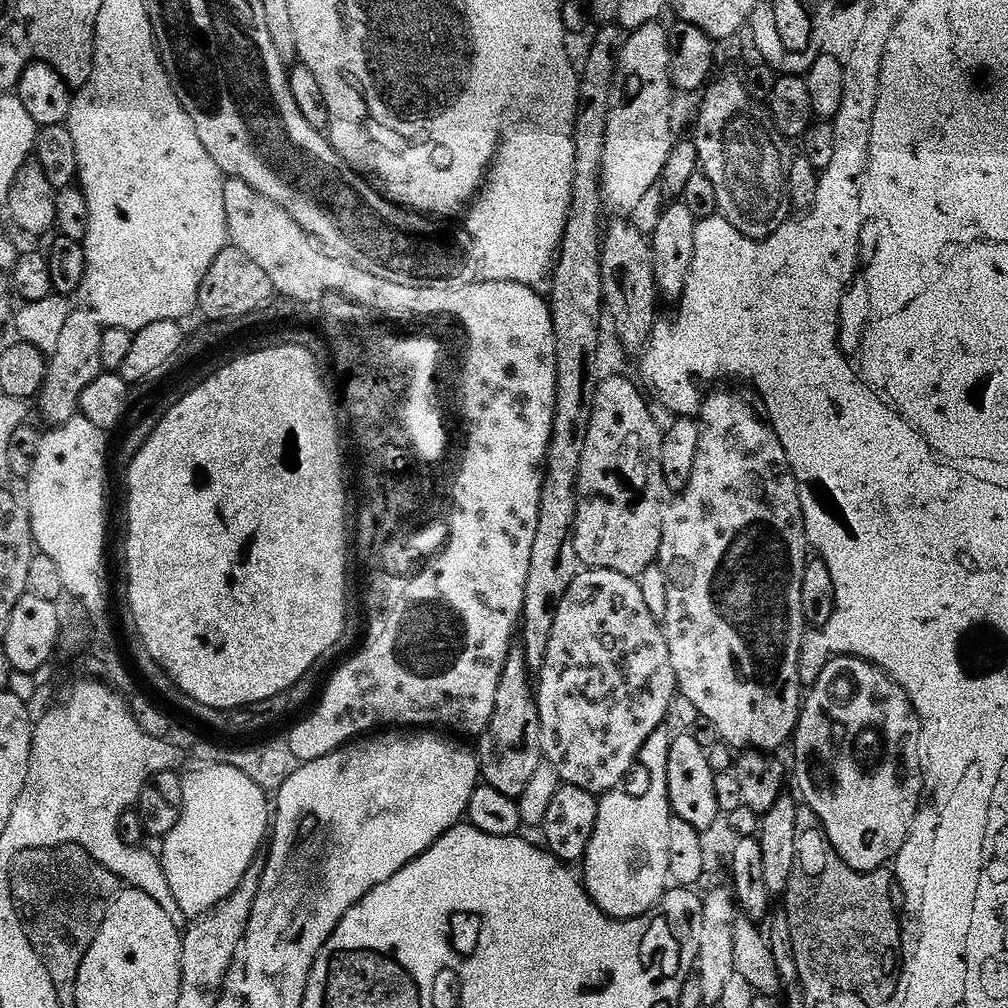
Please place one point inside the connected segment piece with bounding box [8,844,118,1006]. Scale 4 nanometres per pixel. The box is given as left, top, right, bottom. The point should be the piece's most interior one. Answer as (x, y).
(58, 891)

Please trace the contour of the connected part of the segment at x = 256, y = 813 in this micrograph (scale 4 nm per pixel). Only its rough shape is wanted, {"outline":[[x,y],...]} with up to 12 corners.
{"outline":[[232,765],[180,776],[162,837],[177,909],[231,895],[270,828],[269,797]]}

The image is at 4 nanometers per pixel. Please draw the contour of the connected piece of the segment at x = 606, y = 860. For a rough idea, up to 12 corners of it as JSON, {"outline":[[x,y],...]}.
{"outline":[[667,750],[648,781],[596,801],[582,883],[608,916],[641,916],[669,887]]}

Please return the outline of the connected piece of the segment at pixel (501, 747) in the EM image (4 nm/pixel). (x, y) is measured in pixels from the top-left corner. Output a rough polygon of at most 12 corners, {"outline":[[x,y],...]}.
{"outline":[[509,651],[478,737],[483,783],[518,798],[542,762],[523,651]]}

